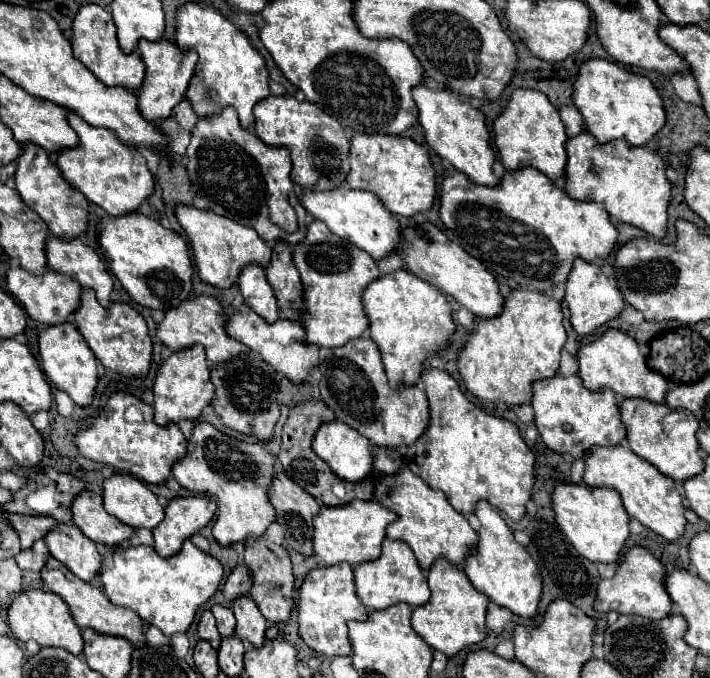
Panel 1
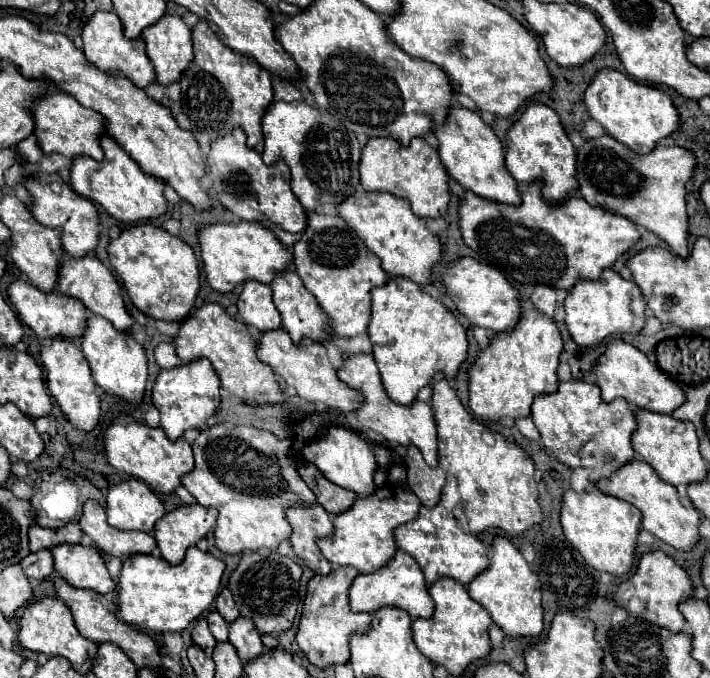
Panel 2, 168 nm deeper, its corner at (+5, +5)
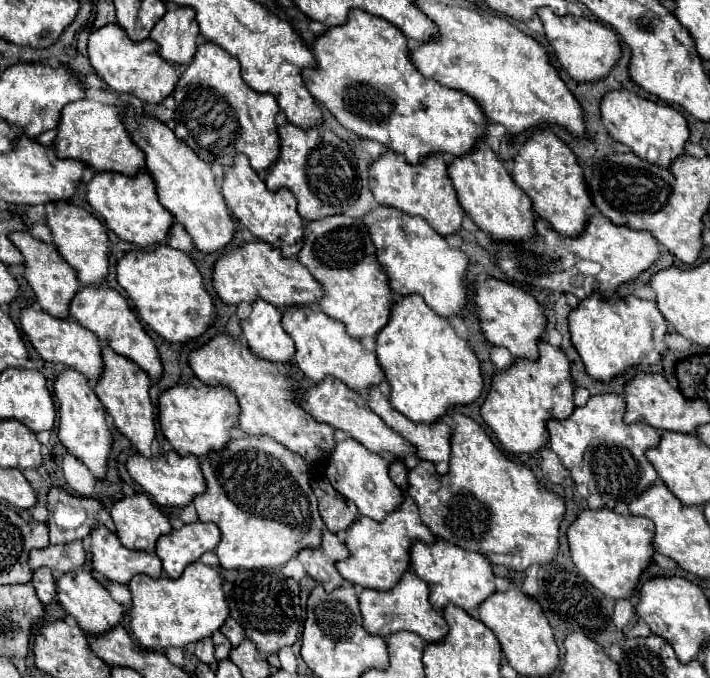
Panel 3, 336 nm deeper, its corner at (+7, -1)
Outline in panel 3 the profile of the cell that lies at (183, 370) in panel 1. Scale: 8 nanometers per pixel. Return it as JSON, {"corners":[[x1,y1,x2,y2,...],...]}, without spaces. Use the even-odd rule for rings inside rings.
{"corners":[[176,384,164,390,158,398,158,420,162,434,180,456,204,456,210,450,220,450,230,442,230,428,238,422,238,402,226,386,184,386]]}

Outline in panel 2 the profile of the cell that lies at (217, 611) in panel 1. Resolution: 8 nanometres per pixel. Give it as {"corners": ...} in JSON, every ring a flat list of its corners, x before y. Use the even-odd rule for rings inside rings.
{"corners":[[210,612,206,620,210,624,210,630,212,630,216,642,226,642,228,640,228,624,224,622,224,618,218,612]]}

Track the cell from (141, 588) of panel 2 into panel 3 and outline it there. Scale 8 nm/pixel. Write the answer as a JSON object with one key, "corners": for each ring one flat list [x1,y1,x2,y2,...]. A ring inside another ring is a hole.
{"corners":[[192,562,180,578,152,578,146,574,136,574,130,580,128,588,132,594,132,604,128,610,130,632,142,644,142,648,184,648,192,642,212,636,212,632,216,632,228,618,222,578,216,568,206,566,202,562]]}

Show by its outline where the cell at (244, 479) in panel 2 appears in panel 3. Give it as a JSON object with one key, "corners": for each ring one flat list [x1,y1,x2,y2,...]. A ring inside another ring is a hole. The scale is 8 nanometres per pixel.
{"corners":[[244,434,242,438,232,438,220,452,212,450,198,460,206,480,206,490,198,494,192,504,196,506,198,518,202,522,214,522,220,528,222,538,216,546,216,554,222,568,280,568,300,548,318,548,324,522,318,514,316,496,310,488,310,464,302,456,286,450,270,436]]}

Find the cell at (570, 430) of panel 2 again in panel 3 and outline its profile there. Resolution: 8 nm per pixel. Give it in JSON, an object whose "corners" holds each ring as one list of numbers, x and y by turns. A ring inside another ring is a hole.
{"corners":[[596,394,590,396,586,406,574,408,568,418,552,418,546,422,548,446,572,472,572,480,576,484,586,484,588,492,598,494,608,508,614,508,618,502,628,504,658,478,644,452,658,444,660,432,646,422,626,424,622,416,624,400,618,394]]}

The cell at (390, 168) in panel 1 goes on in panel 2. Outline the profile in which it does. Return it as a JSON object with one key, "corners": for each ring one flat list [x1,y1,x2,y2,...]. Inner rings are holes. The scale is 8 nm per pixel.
{"corners":[[370,138,360,158,360,182,368,192,388,192,412,202,412,210,420,218,446,216,450,204,448,172,438,158,438,150,428,146,424,138,414,138,408,148,392,138]]}

